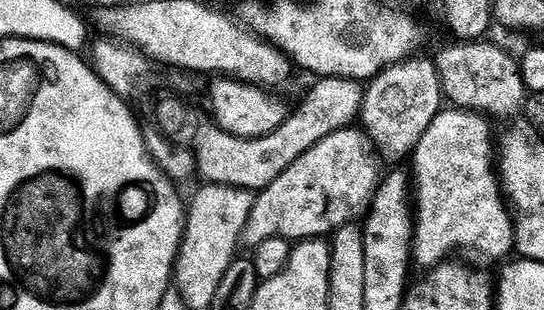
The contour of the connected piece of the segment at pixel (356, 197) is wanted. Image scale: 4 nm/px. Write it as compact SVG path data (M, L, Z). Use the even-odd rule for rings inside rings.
M333 135L326 137L311 147L278 181L256 195L256 204L250 213L250 221L244 230L243 246L248 249L255 249L262 241L270 241L270 237L282 237L289 241L311 241L332 237L340 227L347 224L355 211L360 211L369 206L377 189L358 189L358 185L350 183L346 177L338 177L334 169L336 159L336 138ZM314 175L314 189L316 193L306 193L308 179ZM330 189L330 205L332 209L324 209L320 203L316 205L316 199L324 201L324 193Z

